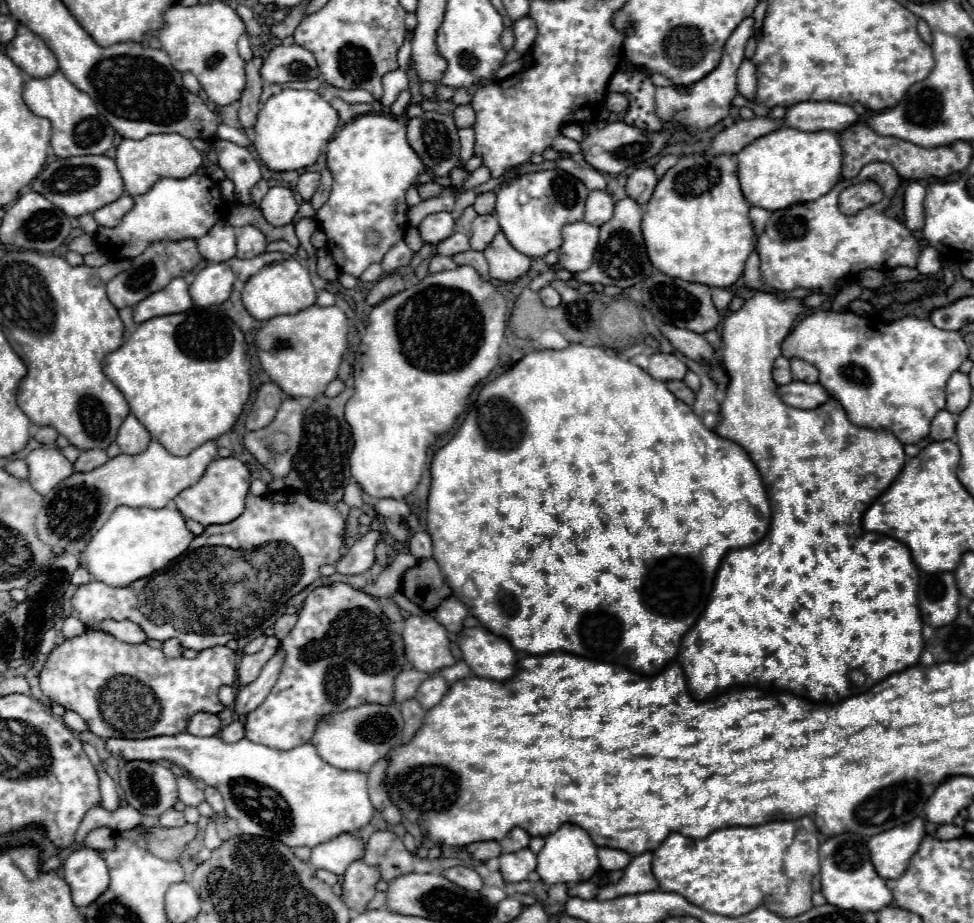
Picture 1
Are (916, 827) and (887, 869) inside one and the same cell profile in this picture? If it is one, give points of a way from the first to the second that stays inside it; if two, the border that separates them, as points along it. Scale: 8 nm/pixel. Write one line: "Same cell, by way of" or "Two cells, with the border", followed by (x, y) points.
Same cell, by way of (887, 850)

